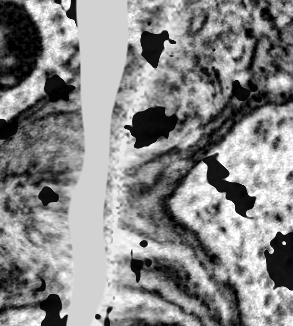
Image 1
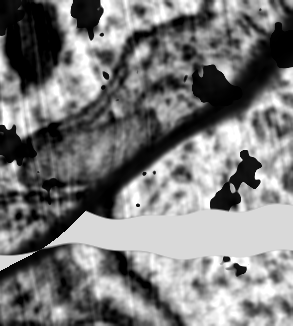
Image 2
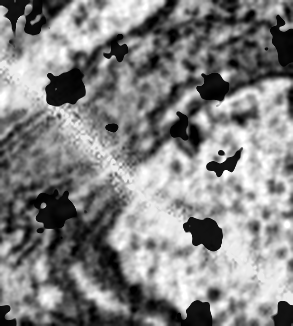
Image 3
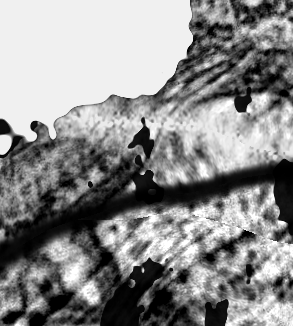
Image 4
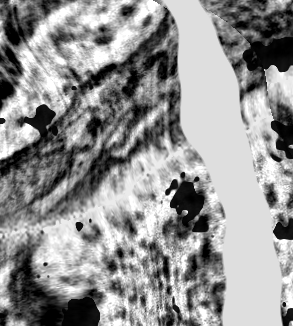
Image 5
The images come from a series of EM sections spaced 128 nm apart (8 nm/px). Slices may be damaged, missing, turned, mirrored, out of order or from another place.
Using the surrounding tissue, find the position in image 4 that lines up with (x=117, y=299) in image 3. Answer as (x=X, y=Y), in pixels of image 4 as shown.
(x=126, y=267)

